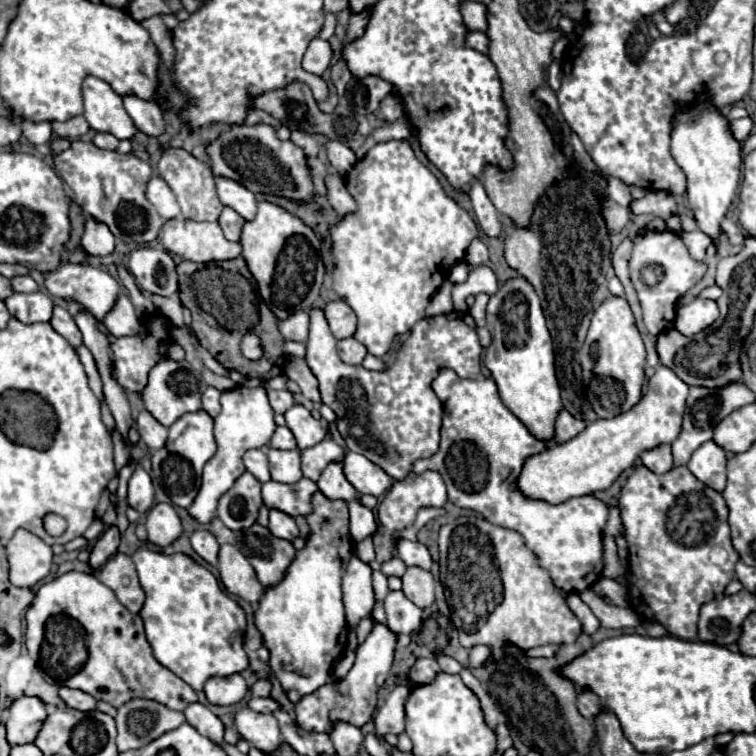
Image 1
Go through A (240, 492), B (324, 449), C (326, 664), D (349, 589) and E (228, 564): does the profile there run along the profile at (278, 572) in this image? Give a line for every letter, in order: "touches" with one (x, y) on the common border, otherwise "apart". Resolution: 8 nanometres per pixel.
A: touches (246, 528)
B: apart
C: touches (284, 572)
D: apart
E: touches (250, 565)

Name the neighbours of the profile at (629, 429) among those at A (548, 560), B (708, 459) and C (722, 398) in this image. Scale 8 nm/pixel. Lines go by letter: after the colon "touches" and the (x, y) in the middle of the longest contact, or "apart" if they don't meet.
A: touches (539, 453)
B: apart
C: touches (682, 416)

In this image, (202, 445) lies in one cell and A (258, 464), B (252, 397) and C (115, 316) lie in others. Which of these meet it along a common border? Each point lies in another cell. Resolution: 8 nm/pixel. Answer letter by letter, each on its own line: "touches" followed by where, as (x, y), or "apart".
A: apart
B: touches (206, 463)
C: apart

